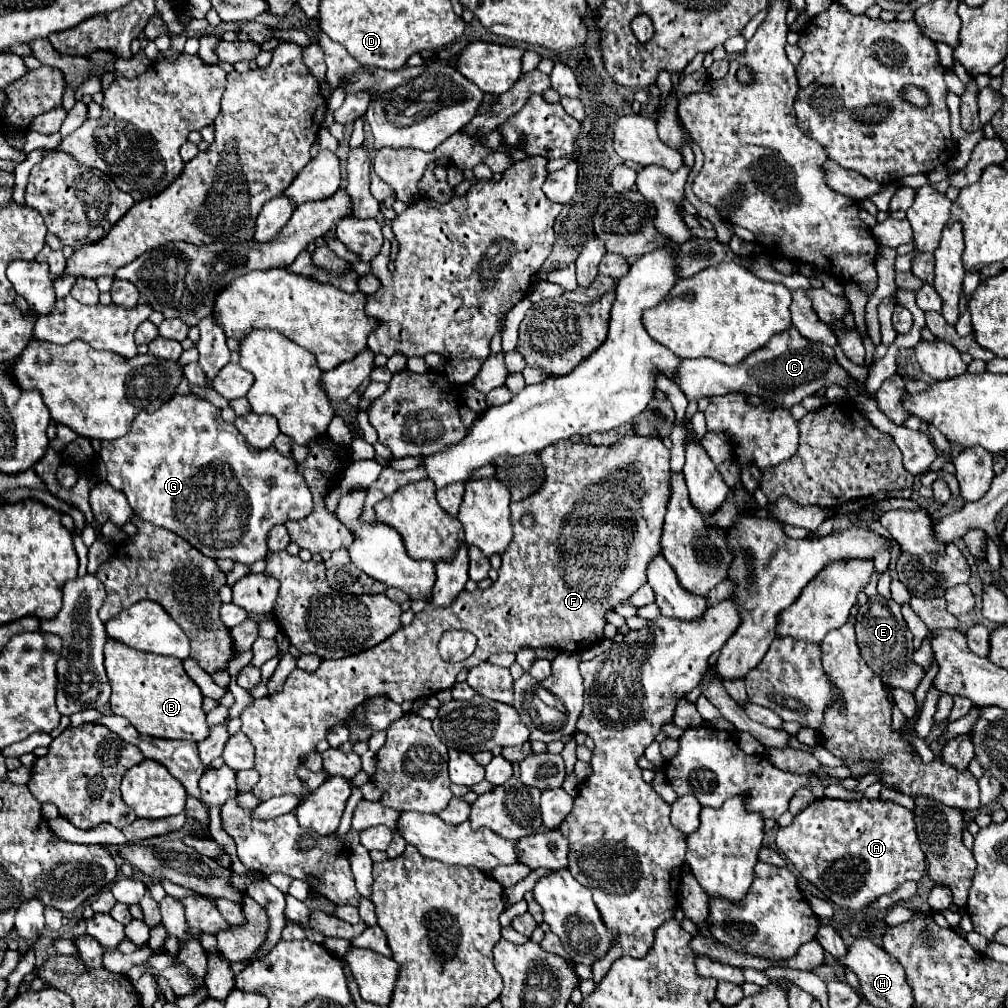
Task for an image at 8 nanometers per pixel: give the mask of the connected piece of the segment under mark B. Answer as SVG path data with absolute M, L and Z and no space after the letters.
M105 643L105 671L109 677L111 693L111 711L131 721L131 725L141 733L157 739L189 739L199 743L201 739L209 737L209 725L205 721L205 711L201 707L203 695L199 687L189 679L183 669L181 659L163 657L163 655L149 655L143 651L133 651L129 647L121 647L121 643Z

